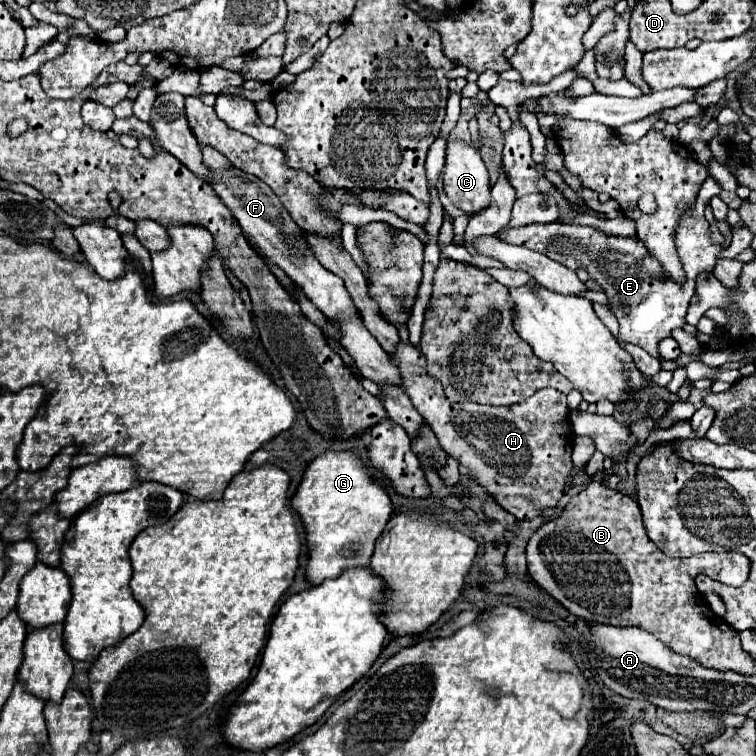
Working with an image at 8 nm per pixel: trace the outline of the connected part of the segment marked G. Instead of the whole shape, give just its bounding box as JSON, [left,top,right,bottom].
[291,450,393,584]

